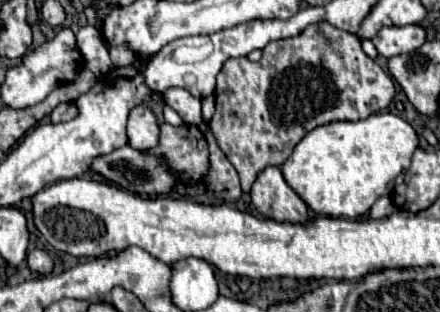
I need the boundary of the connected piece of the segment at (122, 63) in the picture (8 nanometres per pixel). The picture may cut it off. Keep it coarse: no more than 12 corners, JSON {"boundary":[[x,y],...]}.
{"boundary":[[125,47],[109,53],[115,67],[131,67],[135,55]]}

